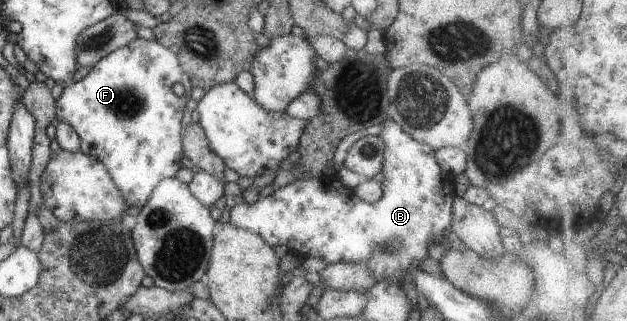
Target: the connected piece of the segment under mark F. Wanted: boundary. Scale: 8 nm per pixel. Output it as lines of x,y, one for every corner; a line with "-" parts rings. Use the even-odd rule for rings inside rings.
139,37
131,39
128,43
125,43
123,46
117,47
115,50
112,50
109,54
100,58
87,72
87,74
77,82
73,82
70,85
67,85
63,88
62,93
56,99
56,118
59,121
65,121
67,125
75,131
75,134
79,137
79,151
83,154
89,155
91,158
94,158
96,161
101,162
103,166
107,169
109,176
113,179
115,186
120,190
121,196
125,199
125,202
128,206
140,206
142,207
153,188
158,182
161,182
163,179
168,179
174,177
176,172
180,169
181,158
184,154
182,153
182,144
181,144
181,132
182,132
182,118
183,118
183,109
186,105
186,102
190,98
190,92
192,89
192,84
190,83
189,76
185,74
185,71
181,68
179,64
177,55
167,47
161,46
155,40
145,40
-
179,82
184,86
184,96
176,96
171,91
171,86
173,83

